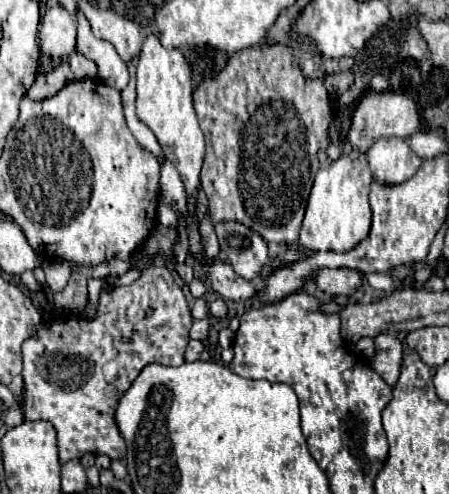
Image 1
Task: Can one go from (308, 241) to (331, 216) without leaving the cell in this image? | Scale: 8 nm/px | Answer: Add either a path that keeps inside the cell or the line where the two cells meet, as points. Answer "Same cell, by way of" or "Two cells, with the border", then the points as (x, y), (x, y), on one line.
Same cell, by way of (311, 243)

